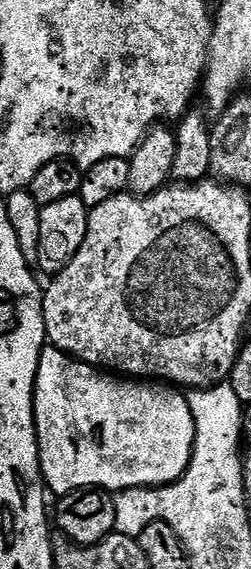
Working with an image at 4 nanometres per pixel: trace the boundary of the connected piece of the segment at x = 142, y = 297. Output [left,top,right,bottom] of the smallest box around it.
[42,187,229,387]

